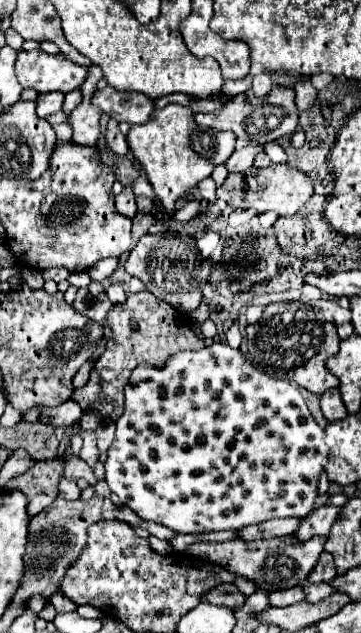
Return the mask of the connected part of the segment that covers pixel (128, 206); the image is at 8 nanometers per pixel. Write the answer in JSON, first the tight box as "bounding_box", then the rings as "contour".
{"bounding_box":[116,187,138,219],"contour":[[[126,187],[120,195],[116,195],[116,209],[118,209],[118,213],[122,213],[122,215],[126,215],[126,217],[130,217],[130,219],[138,213],[132,187]]]}

